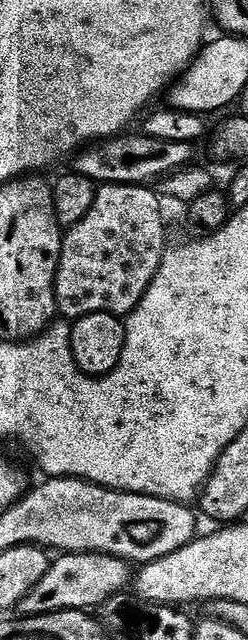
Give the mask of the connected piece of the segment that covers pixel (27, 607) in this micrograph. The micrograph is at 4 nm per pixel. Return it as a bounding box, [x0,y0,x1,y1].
[17,552,132,616]

